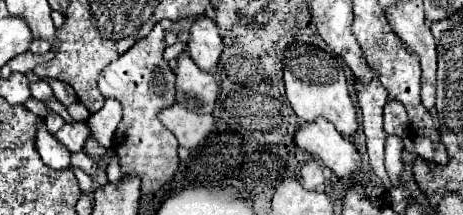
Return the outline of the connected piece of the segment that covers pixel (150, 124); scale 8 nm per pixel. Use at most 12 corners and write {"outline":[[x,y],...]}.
{"outline":[[165,30],[99,76],[123,106],[113,138],[123,176],[157,192],[179,168],[159,120],[175,104]]}

